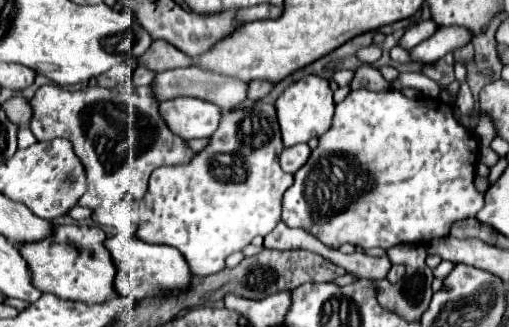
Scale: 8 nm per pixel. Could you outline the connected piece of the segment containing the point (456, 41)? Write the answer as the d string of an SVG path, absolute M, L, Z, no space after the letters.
M439 27L435 31L435 35L425 39L423 43L419 43L409 53L411 53L413 61L433 63L433 61L441 59L443 55L465 47L467 43L471 43L471 39L473 39L473 35L469 35L469 31L465 31L465 27Z

